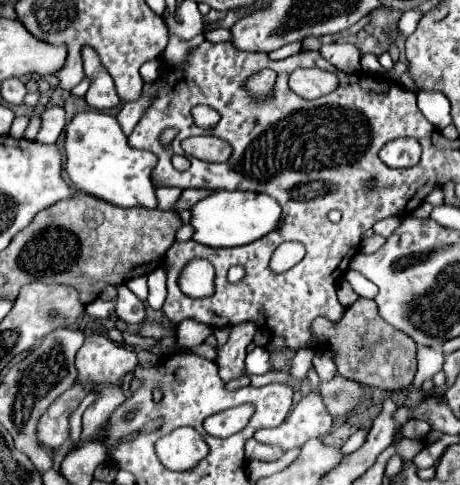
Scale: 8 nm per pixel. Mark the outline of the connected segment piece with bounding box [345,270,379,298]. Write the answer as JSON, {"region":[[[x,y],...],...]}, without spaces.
{"region":[[[347,270],[345,280],[347,280],[347,282],[353,286],[353,290],[355,290],[359,296],[363,296],[363,298],[375,298],[375,294],[377,294],[377,290],[379,290],[373,282],[369,282],[365,276],[361,276],[359,272],[353,272],[353,270]]]}

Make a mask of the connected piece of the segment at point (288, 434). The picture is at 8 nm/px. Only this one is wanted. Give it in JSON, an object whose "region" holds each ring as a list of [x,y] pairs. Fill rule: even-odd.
{"region":[[[317,396],[301,398],[299,404],[287,414],[287,418],[275,428],[261,428],[255,438],[263,444],[279,446],[285,452],[291,448],[303,448],[311,438],[325,436],[333,426],[333,418],[325,412],[325,406]]]}

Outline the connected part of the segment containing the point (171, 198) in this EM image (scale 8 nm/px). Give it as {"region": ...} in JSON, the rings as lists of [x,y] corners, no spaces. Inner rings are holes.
{"region":[[[157,188],[157,198],[159,198],[159,208],[161,210],[173,210],[173,206],[177,204],[175,200],[179,200],[183,190],[179,188]]]}

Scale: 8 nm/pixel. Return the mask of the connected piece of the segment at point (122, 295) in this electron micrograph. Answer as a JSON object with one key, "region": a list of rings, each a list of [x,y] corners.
{"region":[[[119,286],[119,294],[117,294],[117,308],[115,314],[119,316],[119,320],[123,320],[125,324],[143,324],[145,320],[145,306],[143,302],[125,286]]]}

